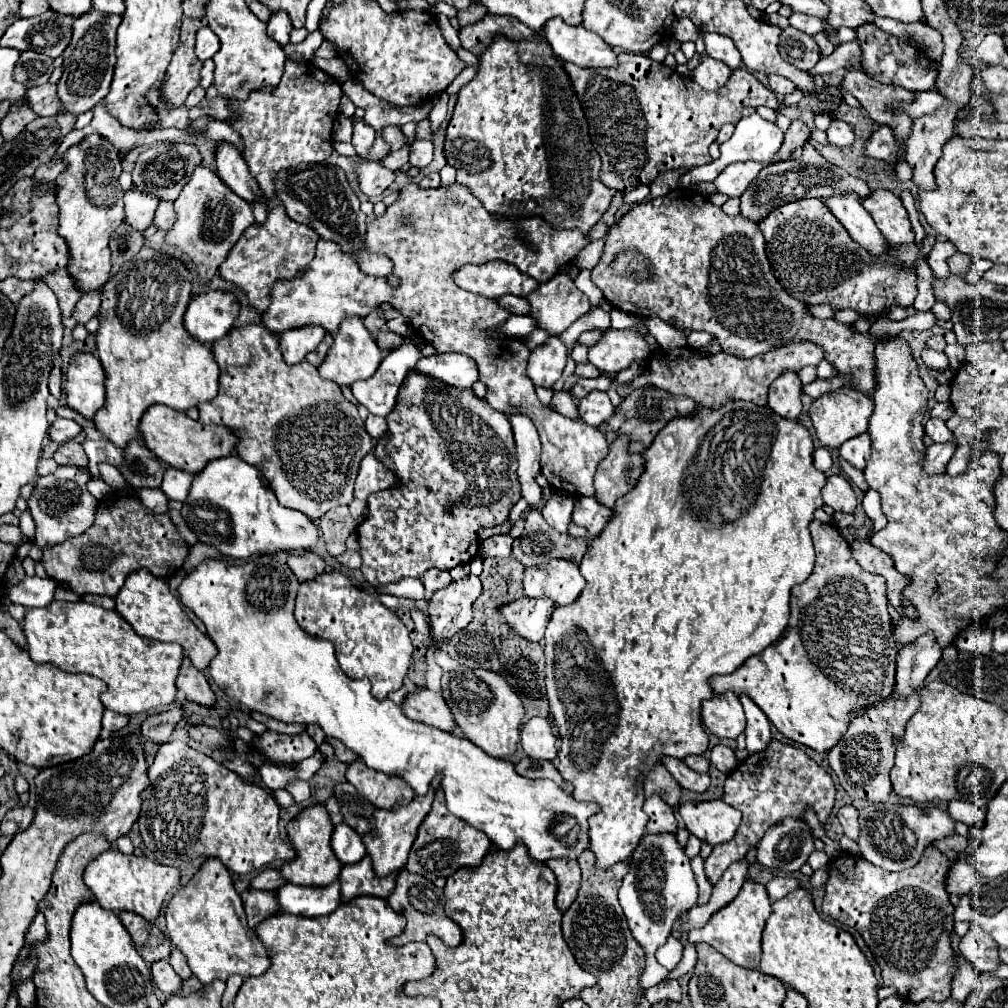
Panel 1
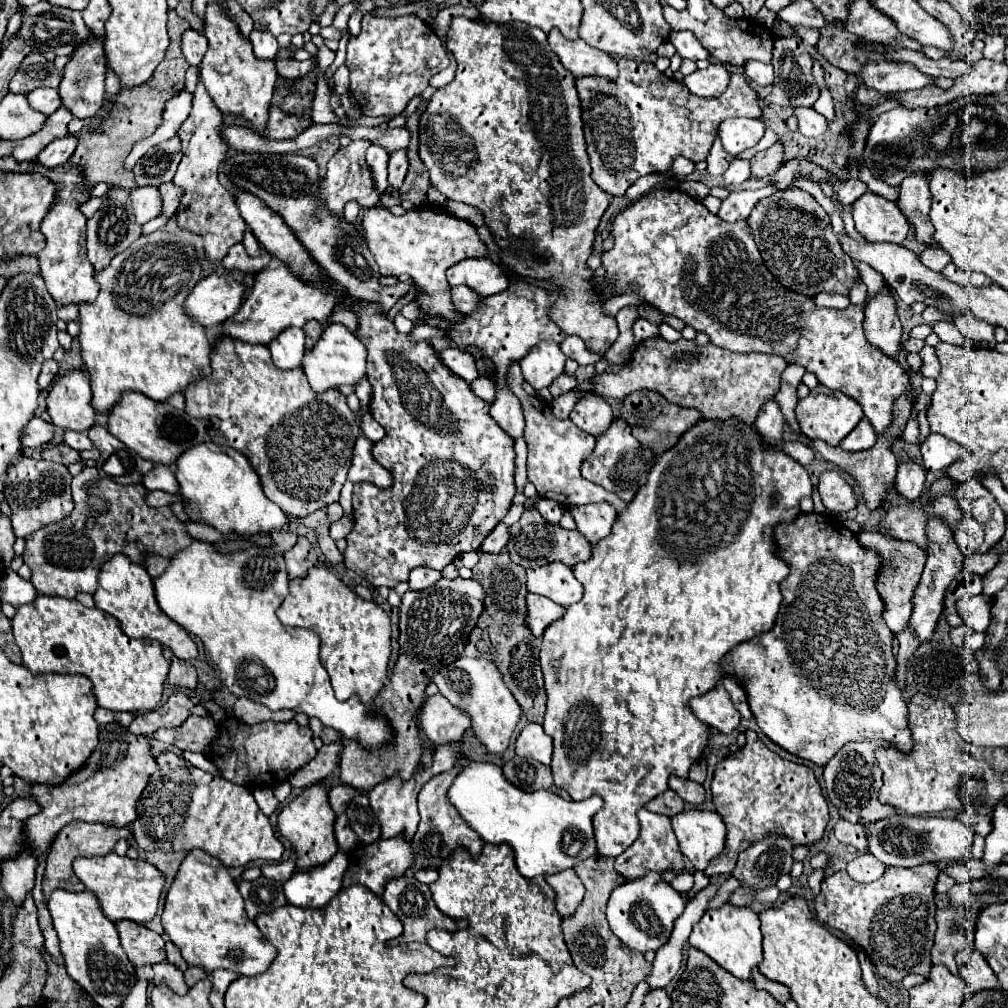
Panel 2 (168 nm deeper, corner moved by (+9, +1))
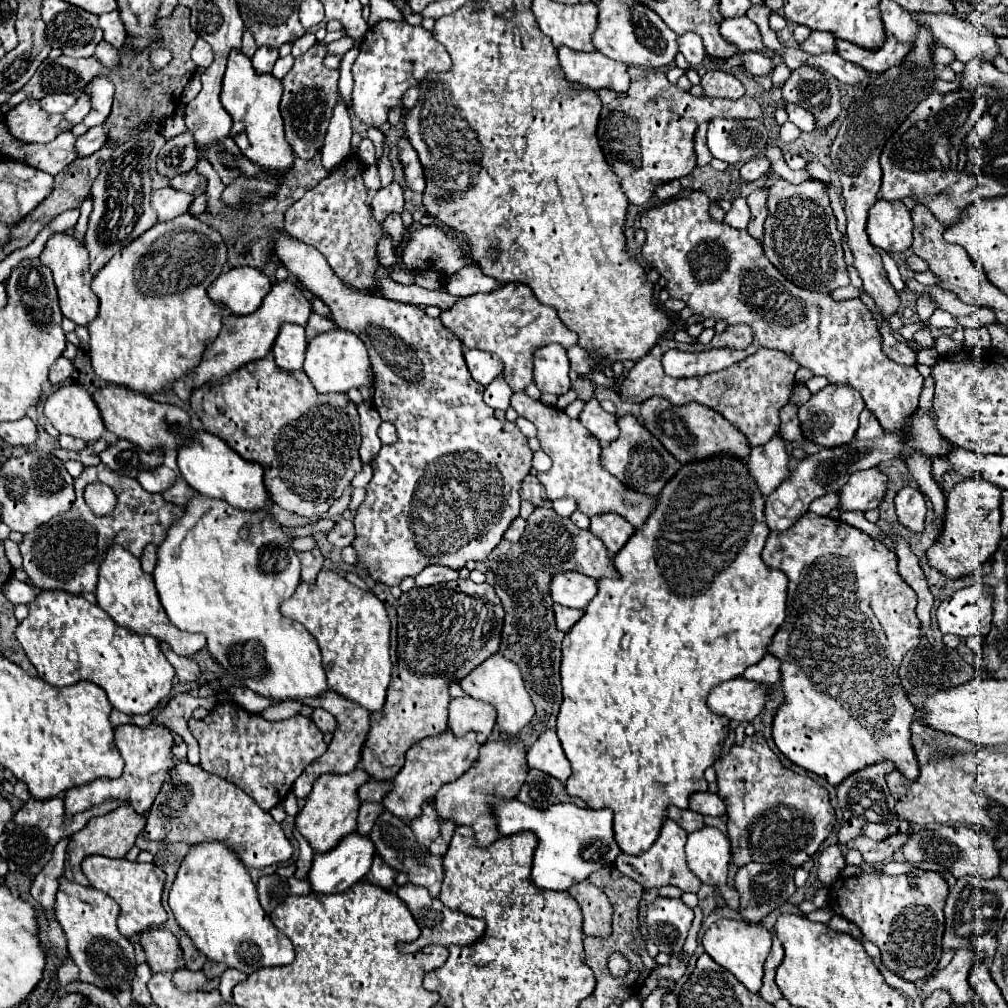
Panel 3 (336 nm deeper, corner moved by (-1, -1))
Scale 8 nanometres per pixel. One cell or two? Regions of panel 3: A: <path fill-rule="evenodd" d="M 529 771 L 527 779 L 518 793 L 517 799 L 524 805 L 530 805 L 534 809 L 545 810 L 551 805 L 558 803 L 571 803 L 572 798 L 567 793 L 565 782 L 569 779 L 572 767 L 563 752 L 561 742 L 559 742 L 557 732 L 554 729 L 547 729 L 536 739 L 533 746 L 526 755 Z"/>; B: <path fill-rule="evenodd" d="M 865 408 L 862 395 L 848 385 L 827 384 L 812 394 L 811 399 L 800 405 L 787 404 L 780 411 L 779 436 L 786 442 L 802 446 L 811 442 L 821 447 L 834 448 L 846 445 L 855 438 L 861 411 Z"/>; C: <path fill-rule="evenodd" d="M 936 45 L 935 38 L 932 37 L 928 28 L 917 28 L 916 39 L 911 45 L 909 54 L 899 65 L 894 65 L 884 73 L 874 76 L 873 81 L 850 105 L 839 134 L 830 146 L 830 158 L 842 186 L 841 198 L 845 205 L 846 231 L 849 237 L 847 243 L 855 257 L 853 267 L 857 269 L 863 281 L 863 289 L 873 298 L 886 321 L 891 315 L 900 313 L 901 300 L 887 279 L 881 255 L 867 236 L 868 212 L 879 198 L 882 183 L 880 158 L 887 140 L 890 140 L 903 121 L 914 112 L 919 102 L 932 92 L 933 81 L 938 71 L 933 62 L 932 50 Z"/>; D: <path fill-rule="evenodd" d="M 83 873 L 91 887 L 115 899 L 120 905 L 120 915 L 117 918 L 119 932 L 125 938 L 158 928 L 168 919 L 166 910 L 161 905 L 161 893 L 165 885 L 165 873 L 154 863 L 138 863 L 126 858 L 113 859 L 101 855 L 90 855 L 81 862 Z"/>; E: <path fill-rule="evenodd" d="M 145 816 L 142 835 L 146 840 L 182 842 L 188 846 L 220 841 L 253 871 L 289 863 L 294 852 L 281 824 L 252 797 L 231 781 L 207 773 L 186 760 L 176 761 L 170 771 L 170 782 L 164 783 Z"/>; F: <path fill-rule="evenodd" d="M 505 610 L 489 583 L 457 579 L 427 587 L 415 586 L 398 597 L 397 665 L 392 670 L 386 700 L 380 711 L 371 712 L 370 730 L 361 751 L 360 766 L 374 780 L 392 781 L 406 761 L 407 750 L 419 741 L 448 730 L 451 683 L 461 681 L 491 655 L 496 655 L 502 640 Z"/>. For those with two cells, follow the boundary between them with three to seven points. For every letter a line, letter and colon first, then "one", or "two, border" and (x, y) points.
A: two, border (530, 768), (547, 772), (563, 783)
B: two, border (798, 408), (797, 419), (801, 434), (807, 442)
C: one
D: one
E: one
F: one

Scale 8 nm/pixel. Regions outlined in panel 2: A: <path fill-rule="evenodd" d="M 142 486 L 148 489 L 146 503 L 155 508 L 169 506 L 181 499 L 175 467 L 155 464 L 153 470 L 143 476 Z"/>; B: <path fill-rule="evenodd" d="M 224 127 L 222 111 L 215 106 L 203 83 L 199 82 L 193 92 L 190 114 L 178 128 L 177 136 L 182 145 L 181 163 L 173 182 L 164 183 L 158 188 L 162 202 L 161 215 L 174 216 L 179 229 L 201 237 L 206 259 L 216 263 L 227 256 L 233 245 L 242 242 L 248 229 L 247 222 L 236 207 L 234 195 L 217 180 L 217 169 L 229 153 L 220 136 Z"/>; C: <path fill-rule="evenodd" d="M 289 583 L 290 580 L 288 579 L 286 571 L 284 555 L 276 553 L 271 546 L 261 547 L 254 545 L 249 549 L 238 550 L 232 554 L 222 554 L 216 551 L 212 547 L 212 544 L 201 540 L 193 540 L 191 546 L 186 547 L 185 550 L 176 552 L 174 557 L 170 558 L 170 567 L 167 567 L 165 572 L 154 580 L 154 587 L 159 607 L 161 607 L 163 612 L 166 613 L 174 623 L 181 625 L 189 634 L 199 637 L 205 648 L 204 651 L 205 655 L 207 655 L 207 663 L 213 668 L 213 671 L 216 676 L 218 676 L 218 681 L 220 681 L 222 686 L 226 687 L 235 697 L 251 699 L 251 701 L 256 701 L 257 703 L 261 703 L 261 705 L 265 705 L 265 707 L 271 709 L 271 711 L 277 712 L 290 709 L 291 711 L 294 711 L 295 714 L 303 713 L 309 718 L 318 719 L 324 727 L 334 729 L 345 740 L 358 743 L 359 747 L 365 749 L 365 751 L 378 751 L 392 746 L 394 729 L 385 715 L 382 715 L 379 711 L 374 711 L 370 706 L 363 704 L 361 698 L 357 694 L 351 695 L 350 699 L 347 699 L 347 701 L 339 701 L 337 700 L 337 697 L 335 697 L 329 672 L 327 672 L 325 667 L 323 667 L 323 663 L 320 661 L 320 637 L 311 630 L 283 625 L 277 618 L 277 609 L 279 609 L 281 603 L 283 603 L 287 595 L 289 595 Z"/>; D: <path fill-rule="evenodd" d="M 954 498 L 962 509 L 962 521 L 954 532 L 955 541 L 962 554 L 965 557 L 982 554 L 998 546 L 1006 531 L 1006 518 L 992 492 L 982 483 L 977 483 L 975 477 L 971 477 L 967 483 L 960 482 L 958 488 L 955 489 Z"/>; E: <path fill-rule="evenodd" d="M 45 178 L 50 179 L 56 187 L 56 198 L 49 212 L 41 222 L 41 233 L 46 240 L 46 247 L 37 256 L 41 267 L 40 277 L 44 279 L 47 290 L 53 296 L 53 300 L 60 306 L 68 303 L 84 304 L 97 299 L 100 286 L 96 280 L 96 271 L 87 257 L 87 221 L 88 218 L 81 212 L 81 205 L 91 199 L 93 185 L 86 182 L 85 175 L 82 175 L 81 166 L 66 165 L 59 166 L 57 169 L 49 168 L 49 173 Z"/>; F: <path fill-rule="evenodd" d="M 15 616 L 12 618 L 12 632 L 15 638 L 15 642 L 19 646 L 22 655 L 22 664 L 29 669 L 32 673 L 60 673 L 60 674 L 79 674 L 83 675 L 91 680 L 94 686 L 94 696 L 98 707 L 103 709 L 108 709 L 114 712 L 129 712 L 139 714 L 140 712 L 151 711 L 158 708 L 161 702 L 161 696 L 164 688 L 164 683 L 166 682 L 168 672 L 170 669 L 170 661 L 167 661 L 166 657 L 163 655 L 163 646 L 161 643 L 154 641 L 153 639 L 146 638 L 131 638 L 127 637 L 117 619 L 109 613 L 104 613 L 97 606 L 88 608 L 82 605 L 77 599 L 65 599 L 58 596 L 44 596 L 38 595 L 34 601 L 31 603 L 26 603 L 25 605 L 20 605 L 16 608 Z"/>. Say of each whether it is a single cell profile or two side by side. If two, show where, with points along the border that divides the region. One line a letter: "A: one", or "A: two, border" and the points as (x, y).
A: two, border (148, 491), (160, 489), (170, 494), (180, 494)
B: two, border (171, 182), (175, 183), (182, 191), (174, 215)
C: one
D: one
E: one
F: one

